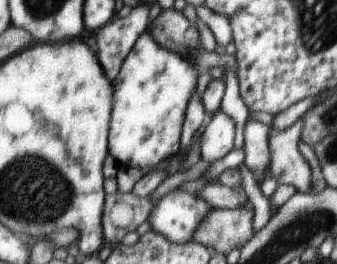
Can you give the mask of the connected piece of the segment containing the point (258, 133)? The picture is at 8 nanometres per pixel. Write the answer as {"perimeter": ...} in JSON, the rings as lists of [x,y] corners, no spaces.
{"perimeter":[[[247,119],[243,126],[243,162],[253,174],[254,179],[262,174],[269,162],[269,126]]]}

